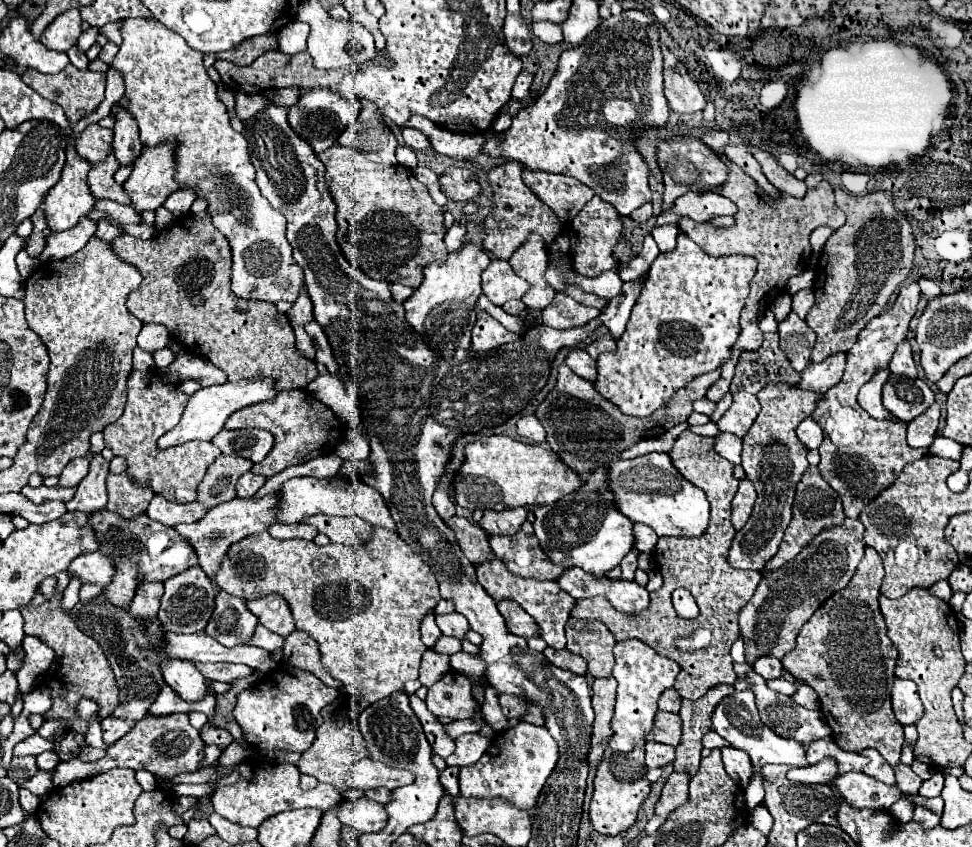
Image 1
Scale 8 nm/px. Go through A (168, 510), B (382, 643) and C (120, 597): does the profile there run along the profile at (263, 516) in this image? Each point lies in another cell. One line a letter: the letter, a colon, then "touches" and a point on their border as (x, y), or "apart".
A: touches (193, 521)
B: touches (231, 546)
C: touches (189, 543)

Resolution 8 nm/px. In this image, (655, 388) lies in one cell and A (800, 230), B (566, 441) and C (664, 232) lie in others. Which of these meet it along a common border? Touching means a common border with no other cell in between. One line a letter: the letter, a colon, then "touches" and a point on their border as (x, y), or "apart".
A: touches (749, 282)
B: touches (619, 408)
C: touches (675, 246)

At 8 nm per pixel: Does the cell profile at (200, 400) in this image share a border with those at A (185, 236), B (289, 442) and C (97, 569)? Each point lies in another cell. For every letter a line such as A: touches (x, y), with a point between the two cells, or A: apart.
A: touches (257, 377)
B: touches (247, 406)
C: apart

